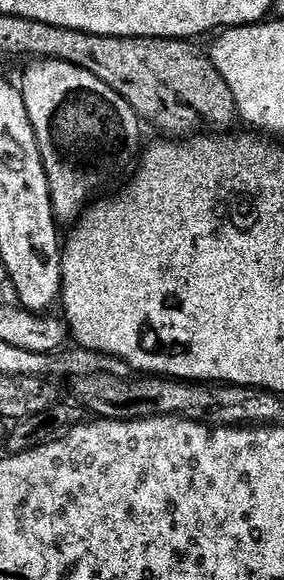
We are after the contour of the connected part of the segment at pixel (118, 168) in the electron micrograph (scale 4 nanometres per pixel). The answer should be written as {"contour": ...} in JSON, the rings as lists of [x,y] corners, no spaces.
{"contour":[[[37,59],[29,64],[19,80],[19,88],[39,143],[53,216],[58,222],[73,223],[104,185],[111,184],[125,172],[128,174],[138,164],[143,152],[143,122],[119,91],[103,83],[103,79],[91,71],[48,59]]]}

